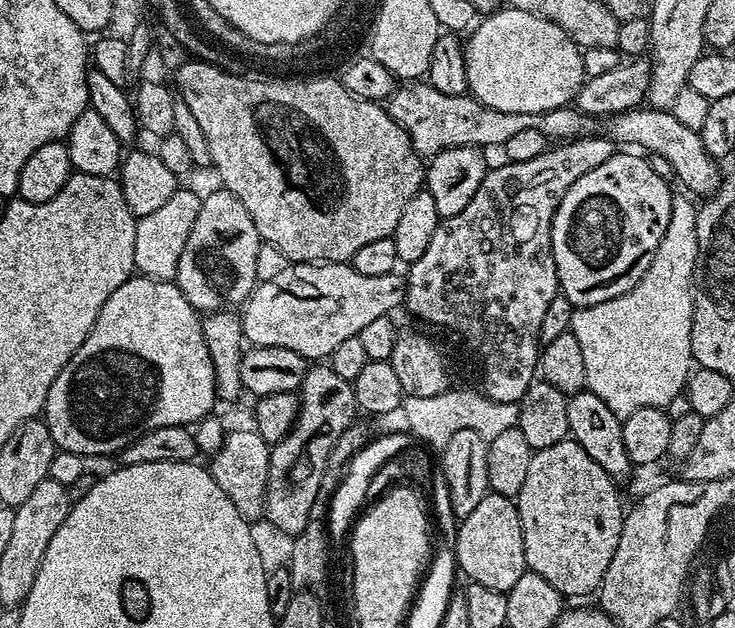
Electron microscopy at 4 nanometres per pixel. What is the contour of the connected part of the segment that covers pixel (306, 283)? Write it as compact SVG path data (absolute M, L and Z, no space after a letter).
M289 262L282 274L257 283L242 305L240 321L249 345L282 346L309 362L320 362L346 338L359 336L369 322L395 313L407 291L408 281L399 271L358 274L348 262Z

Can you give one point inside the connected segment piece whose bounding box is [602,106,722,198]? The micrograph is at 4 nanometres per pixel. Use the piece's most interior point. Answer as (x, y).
(659, 131)

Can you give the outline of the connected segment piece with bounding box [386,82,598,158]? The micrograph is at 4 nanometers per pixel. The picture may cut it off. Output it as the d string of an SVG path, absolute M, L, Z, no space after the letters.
M408 82L397 87L396 91L388 97L386 107L394 118L394 122L398 122L402 130L406 130L410 142L422 158L437 156L447 148L470 146L488 150L491 144L503 146L506 142L510 142L512 135L519 134L522 130L539 130L541 134L548 136L549 141L569 142L585 134L595 133L596 124L598 124L597 117L585 116L575 106L565 106L545 112L514 114L494 110L478 102L471 94L462 96L442 94L442 90L438 90L433 84L427 82Z

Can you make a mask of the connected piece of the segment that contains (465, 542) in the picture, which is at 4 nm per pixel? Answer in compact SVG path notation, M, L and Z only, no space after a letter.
M489 490L482 502L474 506L474 511L459 521L454 537L454 551L459 571L463 575L465 572L471 583L507 594L528 567L522 522L515 499Z

